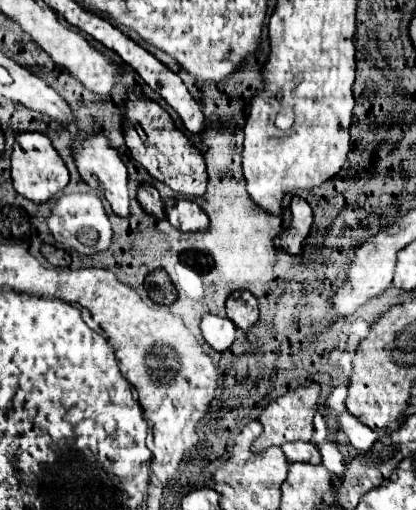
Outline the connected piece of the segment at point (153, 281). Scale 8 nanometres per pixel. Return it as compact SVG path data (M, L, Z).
M156 269L152 273L134 273L138 277L142 277L142 283L136 283L136 285L142 285L148 299L160 307L170 307L176 299L176 287L174 283L170 281L170 275L164 271L164 269Z

